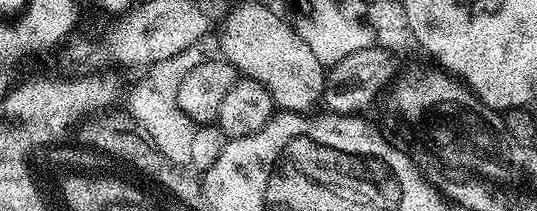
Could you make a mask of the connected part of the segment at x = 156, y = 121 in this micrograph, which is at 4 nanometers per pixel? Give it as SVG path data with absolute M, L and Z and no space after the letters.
M196 47L181 51L181 55L173 55L173 59L165 59L161 63L150 66L146 70L144 83L136 89L136 95L132 97L132 107L134 108L134 124L149 138L152 145L158 148L162 155L190 166L193 152L193 131L196 122L185 113L179 106L179 88L195 67L205 59L202 48Z

